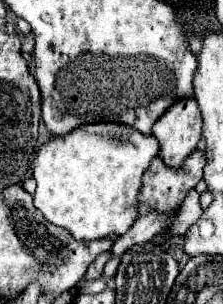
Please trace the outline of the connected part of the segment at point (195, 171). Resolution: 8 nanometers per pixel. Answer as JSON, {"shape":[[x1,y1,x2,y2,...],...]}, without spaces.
{"shape":[[196,150,194,156,190,156,190,160,182,164,182,168,170,168,162,164,160,158,154,160,154,164,150,164,144,176,140,216,144,216,150,210,176,210,186,198,188,190,192,190,202,180,202,168,204,154,200,150]]}

